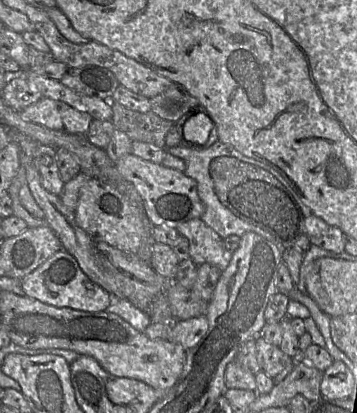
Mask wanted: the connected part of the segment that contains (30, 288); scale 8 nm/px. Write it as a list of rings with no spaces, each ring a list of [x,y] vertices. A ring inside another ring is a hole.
[[[63,248],[22,278],[22,288],[26,296],[43,303],[89,312],[105,311],[114,299],[84,273],[78,261]]]

